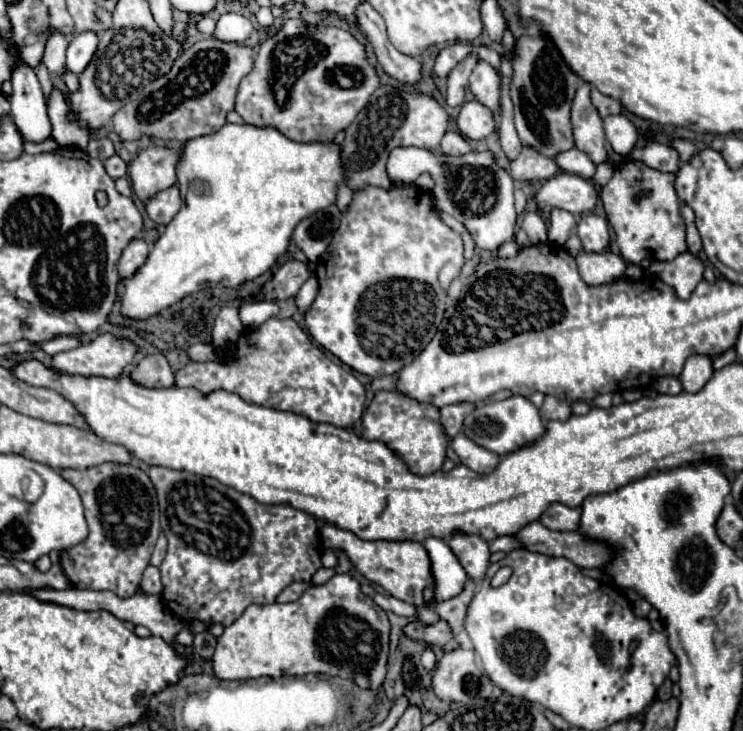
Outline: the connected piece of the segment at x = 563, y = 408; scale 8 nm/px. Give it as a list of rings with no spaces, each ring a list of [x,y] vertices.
[[[546,396],[542,404],[542,418],[548,420],[568,420],[572,416],[572,408],[566,400],[560,400],[556,396]]]

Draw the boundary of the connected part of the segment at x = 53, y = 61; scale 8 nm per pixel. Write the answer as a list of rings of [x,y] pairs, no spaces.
[[[52,32],[52,36],[48,36],[48,44],[44,46],[44,64],[50,70],[54,88],[60,88],[64,94],[68,94],[68,88],[60,80],[60,74],[66,68],[64,64],[66,64],[68,42],[70,42],[70,36],[64,36],[64,32]]]

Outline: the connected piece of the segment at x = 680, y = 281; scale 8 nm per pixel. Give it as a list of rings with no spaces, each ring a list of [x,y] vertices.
[[[684,252],[670,262],[652,262],[650,272],[658,278],[662,274],[664,284],[674,288],[674,292],[680,300],[688,300],[688,296],[692,294],[696,284],[702,280],[704,264],[694,254]]]

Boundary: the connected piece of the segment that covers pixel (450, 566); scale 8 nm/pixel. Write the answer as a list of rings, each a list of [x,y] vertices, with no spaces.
[[[428,538],[424,542],[424,548],[430,556],[432,564],[432,590],[434,590],[434,602],[444,602],[454,596],[458,596],[464,590],[464,584],[468,580],[468,574],[448,548],[446,540],[442,538]]]

